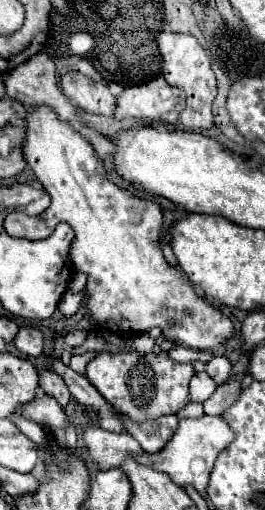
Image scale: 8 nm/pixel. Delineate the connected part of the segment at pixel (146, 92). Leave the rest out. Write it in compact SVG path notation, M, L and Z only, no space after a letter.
M157 76L145 84L125 88L121 98L117 100L115 118L141 118L177 126L183 106L183 90L169 86L163 76Z

